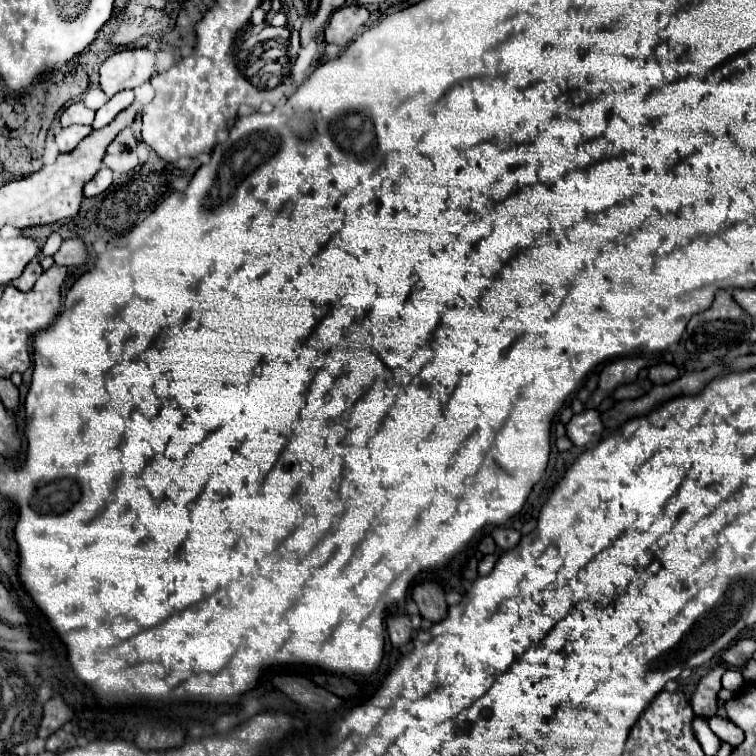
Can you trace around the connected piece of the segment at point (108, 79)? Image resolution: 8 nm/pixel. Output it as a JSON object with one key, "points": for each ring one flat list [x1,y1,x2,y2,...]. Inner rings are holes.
{"points":[[136,48,136,50,120,50,112,54,100,66,100,88,106,98,112,98,116,92,126,88,136,88,144,84,154,68,156,50]]}

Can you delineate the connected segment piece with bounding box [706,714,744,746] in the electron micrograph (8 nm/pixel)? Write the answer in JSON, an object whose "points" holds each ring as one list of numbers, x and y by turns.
{"points":[[714,714,714,716,708,716,706,720,708,720,710,730,712,730,720,740,724,740,724,742,728,742,728,744,732,744,732,746,738,746,738,744,742,742,744,734,742,734,742,730,740,730,738,726,734,726,734,722,730,722,730,720,722,718,722,716,716,716,716,714]]}

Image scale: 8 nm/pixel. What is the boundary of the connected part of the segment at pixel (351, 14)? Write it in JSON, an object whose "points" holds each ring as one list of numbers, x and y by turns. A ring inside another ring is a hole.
{"points":[[346,6,332,14,328,26,326,26,326,42,346,46,356,30,366,24,368,10,364,6]]}

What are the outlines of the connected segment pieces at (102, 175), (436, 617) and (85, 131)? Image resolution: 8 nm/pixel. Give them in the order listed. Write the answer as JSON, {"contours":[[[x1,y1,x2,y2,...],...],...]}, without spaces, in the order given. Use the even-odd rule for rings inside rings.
{"contours":[[[100,168,98,174,84,184,84,196,88,196,88,198,90,198,90,196,98,196,98,194,102,194,110,184,112,184,112,170]],[[430,580,416,584,412,588,412,598,418,604,422,618,430,622,440,622,446,616,448,604,444,600,444,590,440,584,430,582]],[[68,126,56,134,56,144,60,152,72,152,82,138,92,132,92,126]]]}

